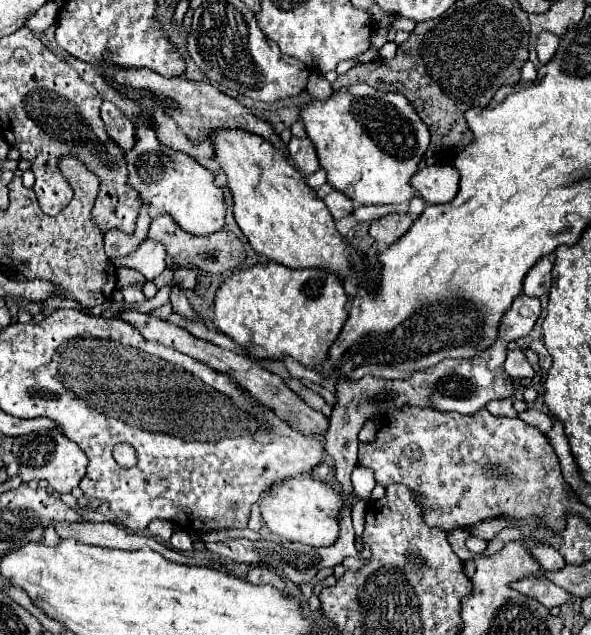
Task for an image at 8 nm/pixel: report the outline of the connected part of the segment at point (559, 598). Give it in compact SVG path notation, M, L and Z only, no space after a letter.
M522 578L522 582L512 582L512 586L514 590L538 600L546 608L562 606L564 602L570 600L570 594L564 588L552 584L546 578Z

